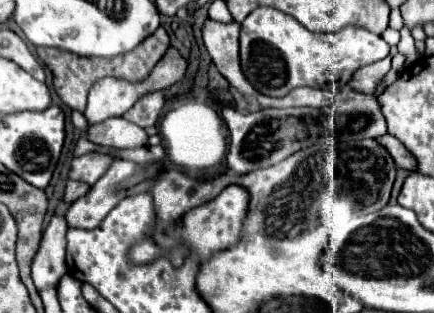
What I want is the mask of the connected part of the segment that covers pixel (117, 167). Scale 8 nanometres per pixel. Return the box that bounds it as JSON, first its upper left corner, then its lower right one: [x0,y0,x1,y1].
[65,160,137,228]

